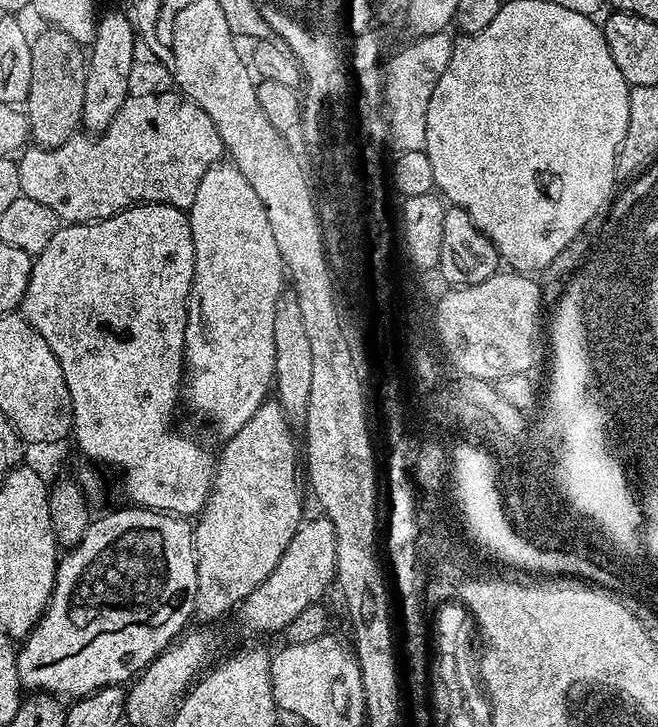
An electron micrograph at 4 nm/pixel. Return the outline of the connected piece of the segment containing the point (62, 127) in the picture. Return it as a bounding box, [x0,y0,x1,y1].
[24,28,86,148]

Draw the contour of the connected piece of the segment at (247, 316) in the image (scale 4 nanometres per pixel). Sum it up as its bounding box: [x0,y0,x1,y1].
[184,162,286,438]

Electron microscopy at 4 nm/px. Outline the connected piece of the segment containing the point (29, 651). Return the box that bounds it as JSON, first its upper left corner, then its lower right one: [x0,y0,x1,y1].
[16,507,198,698]

